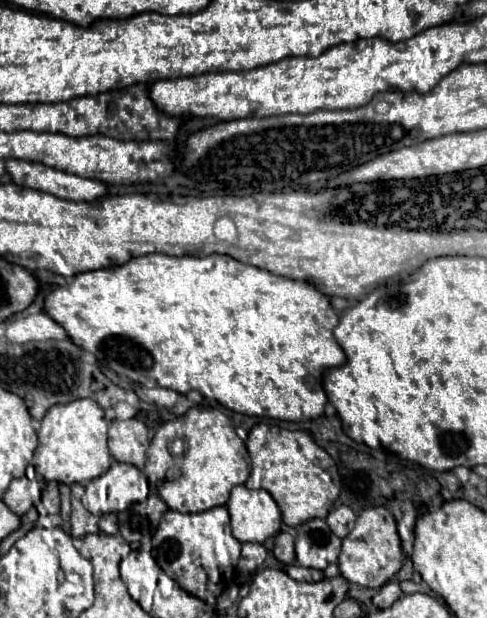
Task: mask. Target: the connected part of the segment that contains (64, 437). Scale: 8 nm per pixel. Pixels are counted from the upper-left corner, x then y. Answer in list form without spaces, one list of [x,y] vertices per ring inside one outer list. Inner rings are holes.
[[[90,398],[74,400],[70,404],[52,406],[42,418],[38,432],[38,448],[30,464],[36,468],[36,474],[46,482],[76,484],[102,476],[110,464],[112,456],[108,452],[108,422],[104,410]]]

